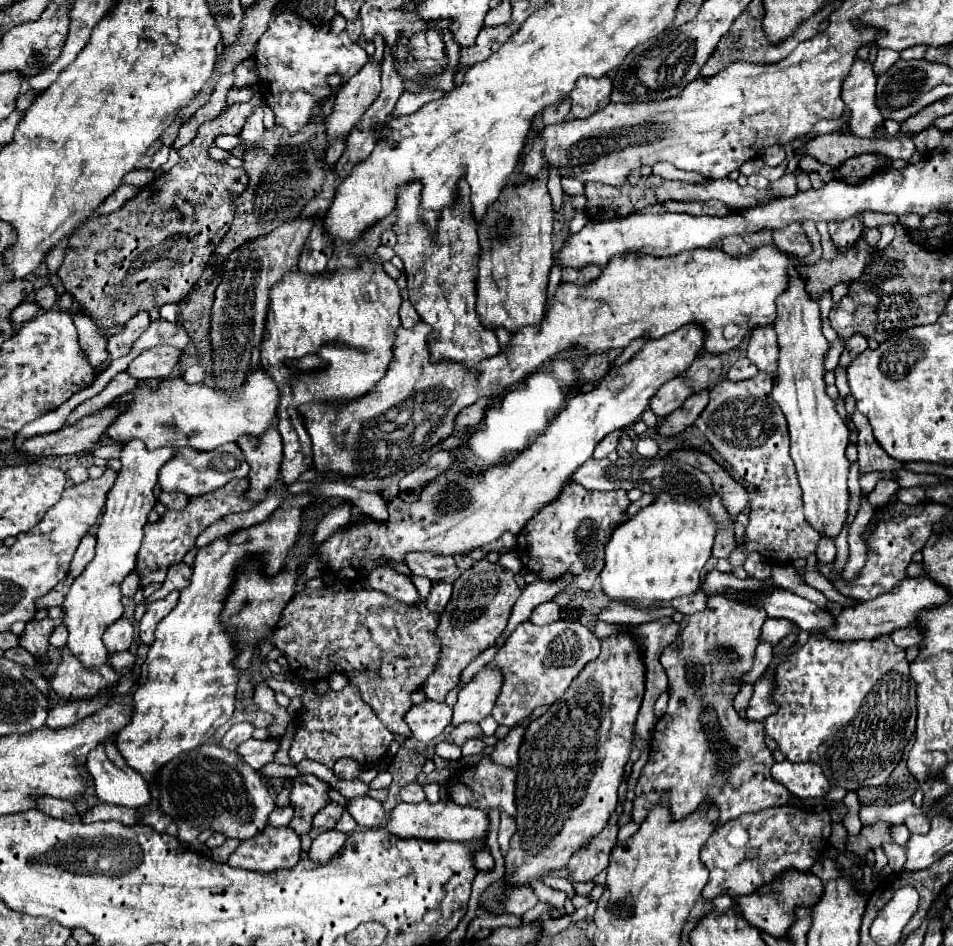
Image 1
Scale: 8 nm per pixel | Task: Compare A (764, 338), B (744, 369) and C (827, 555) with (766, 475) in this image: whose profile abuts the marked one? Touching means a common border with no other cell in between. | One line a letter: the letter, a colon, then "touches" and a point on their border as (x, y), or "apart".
A: touches (767, 372)
B: touches (741, 380)
C: touches (817, 542)

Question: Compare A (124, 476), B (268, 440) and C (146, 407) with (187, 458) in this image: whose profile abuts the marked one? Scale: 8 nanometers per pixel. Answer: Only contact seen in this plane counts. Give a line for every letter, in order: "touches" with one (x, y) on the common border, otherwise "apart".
A: touches (161, 469)
B: touches (244, 457)
C: touches (206, 450)

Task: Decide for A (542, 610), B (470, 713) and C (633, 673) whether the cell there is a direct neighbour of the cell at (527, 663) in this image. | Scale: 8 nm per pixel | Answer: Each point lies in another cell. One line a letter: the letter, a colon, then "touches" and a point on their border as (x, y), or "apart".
A: touches (545, 623)
B: touches (500, 685)
C: touches (578, 674)

